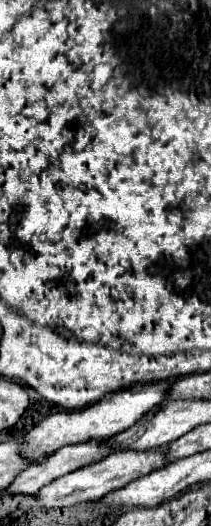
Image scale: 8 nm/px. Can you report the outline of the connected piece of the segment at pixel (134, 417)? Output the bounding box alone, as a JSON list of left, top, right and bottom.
[20,381,172,461]

